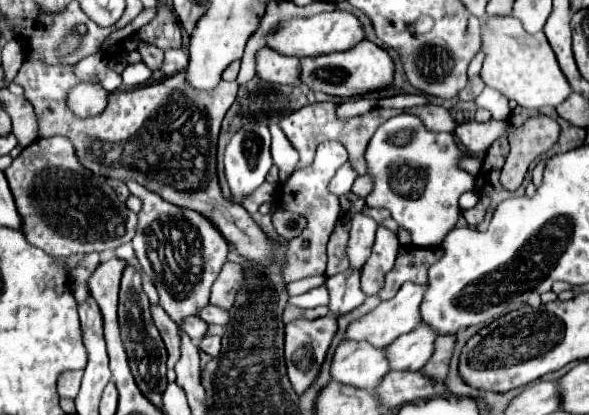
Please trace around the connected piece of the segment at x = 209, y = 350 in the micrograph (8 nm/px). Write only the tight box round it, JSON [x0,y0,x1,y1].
[199,335,221,357]

